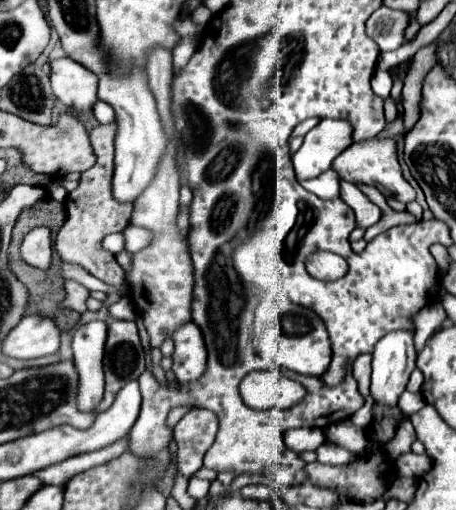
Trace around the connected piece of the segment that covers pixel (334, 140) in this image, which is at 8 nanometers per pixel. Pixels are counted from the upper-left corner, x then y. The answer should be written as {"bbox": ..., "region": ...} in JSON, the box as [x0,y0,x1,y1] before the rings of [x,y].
{"bbox":[291,120,353,180],"region":[[[321,120],[291,158],[297,180],[309,180],[325,172],[351,142],[353,126],[347,120]]]}

